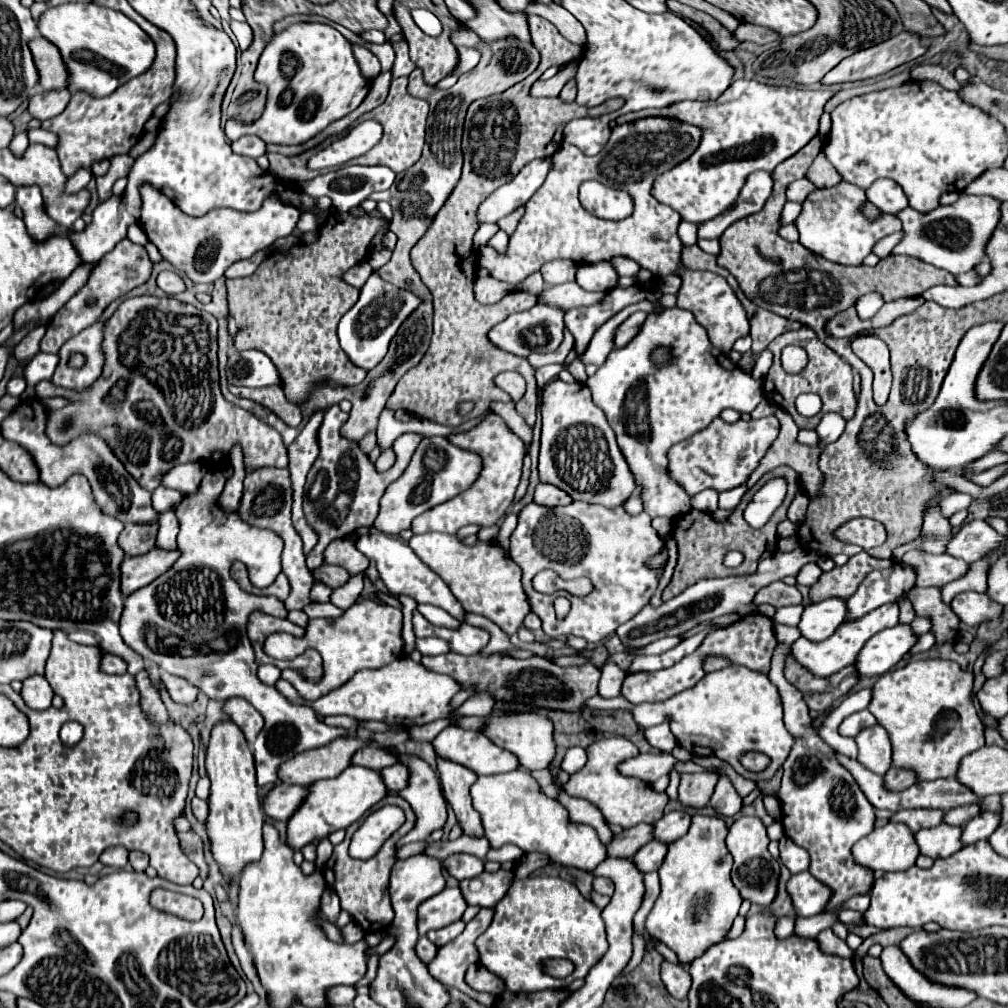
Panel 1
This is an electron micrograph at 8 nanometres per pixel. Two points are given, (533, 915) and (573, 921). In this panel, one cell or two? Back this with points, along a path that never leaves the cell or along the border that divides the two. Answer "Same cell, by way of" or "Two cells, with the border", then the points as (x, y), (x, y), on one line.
Same cell, by way of (553, 919), (561, 919)

